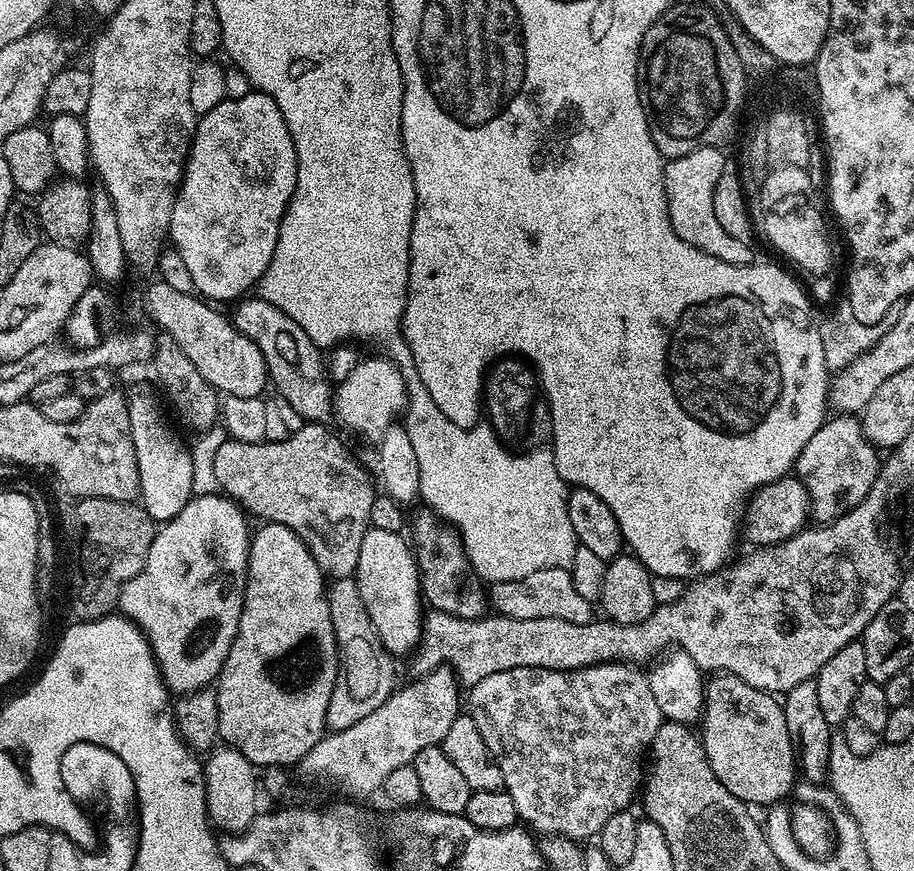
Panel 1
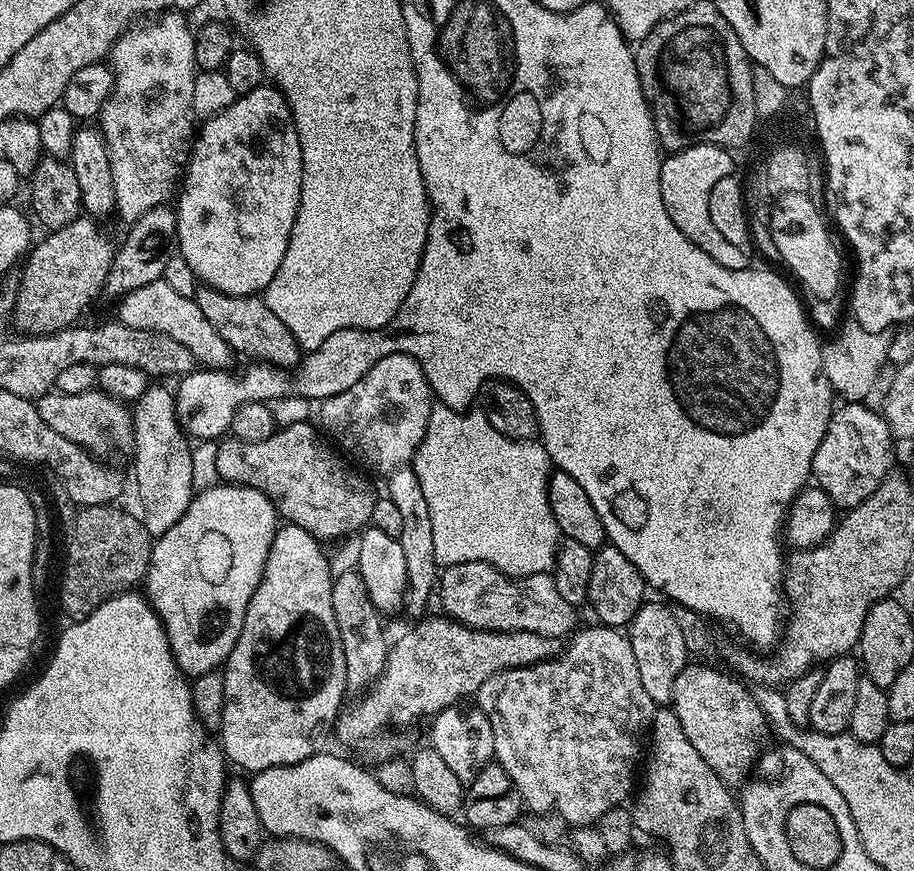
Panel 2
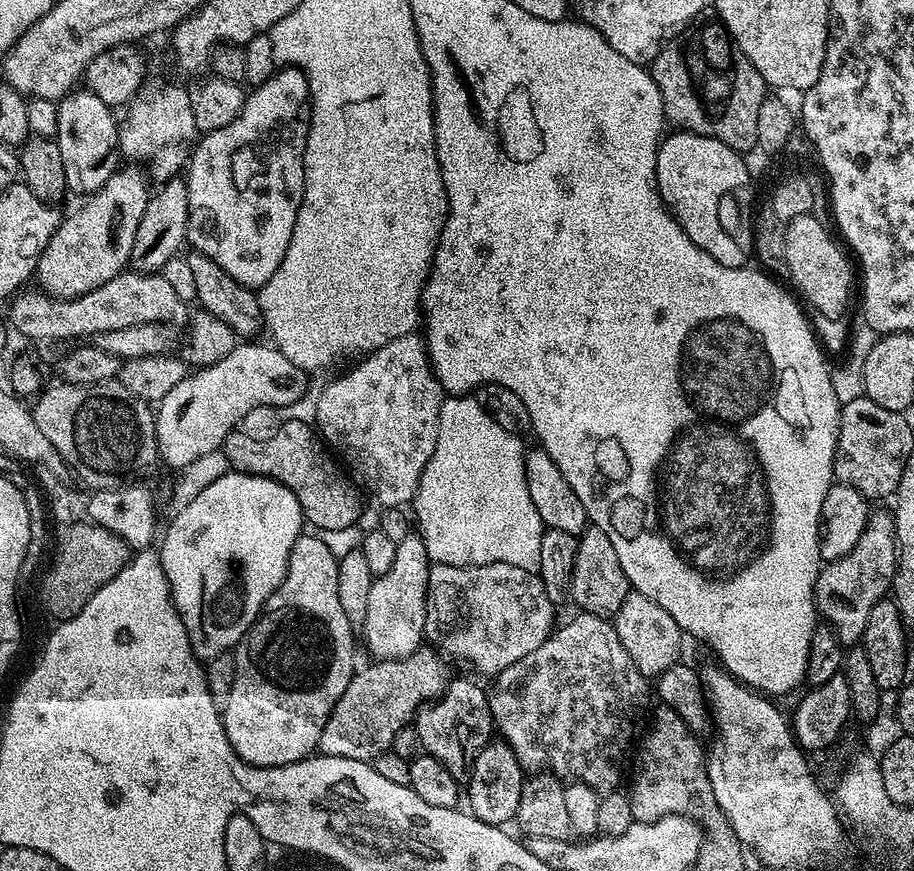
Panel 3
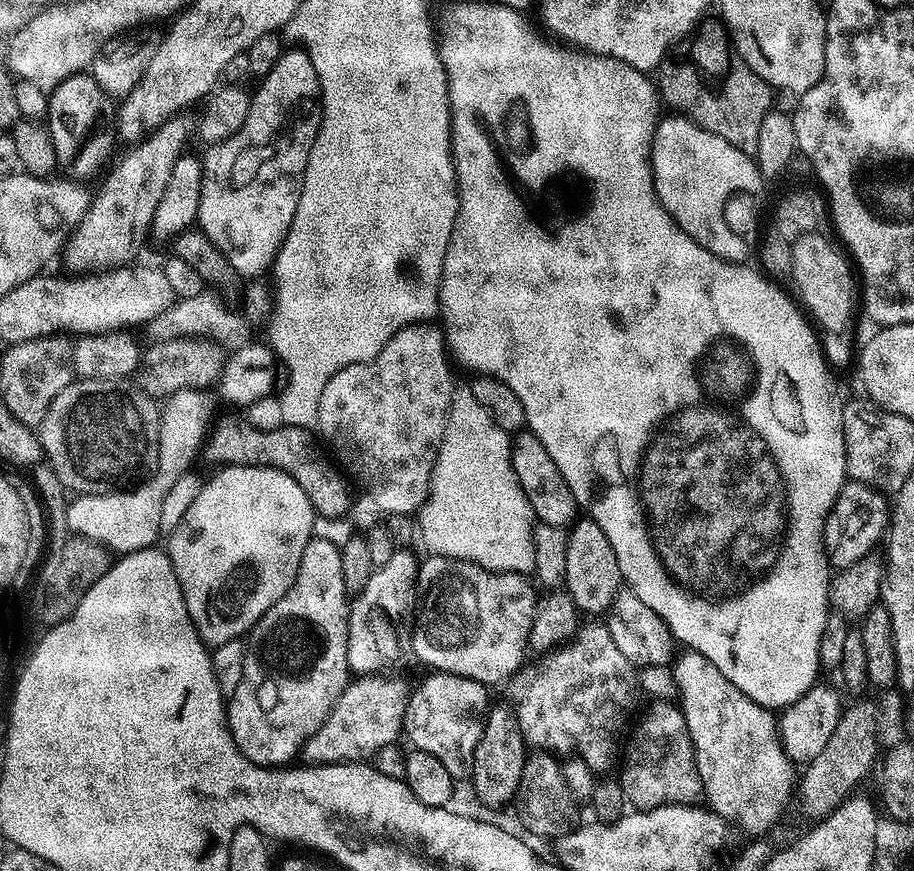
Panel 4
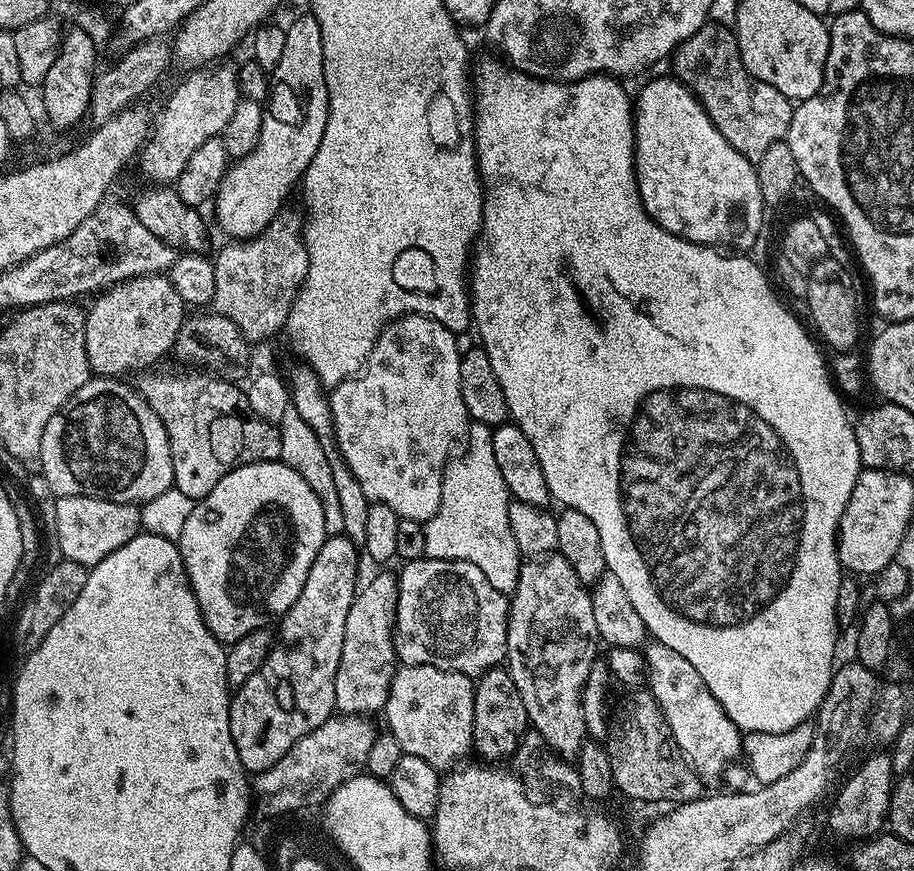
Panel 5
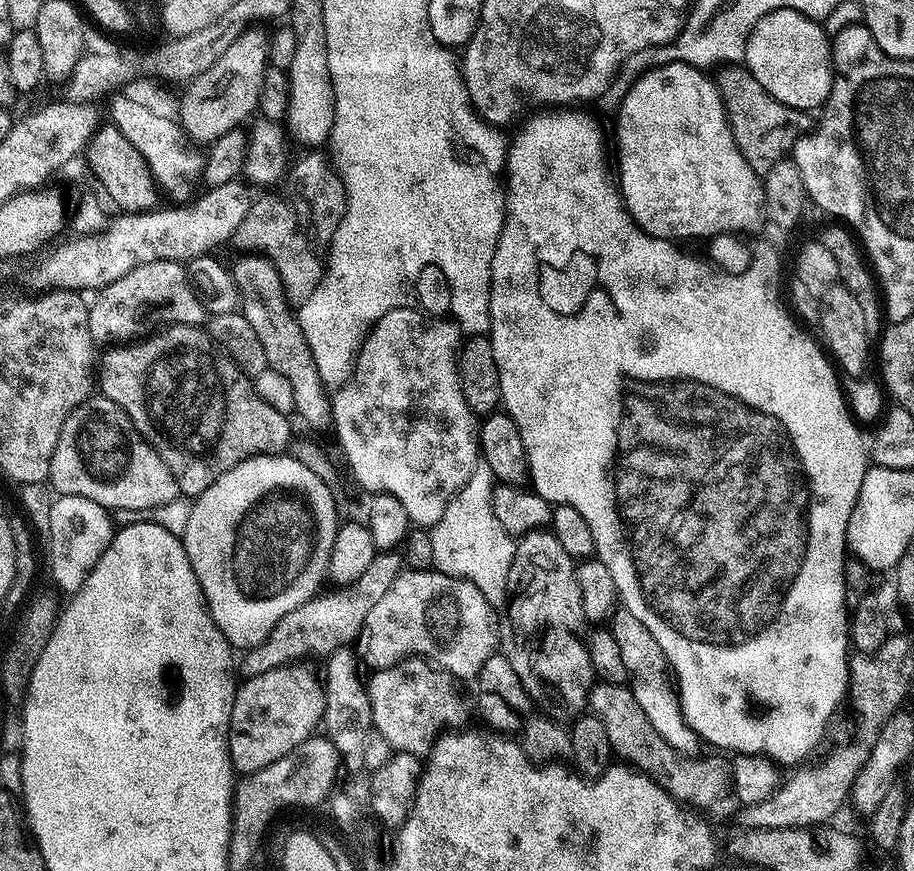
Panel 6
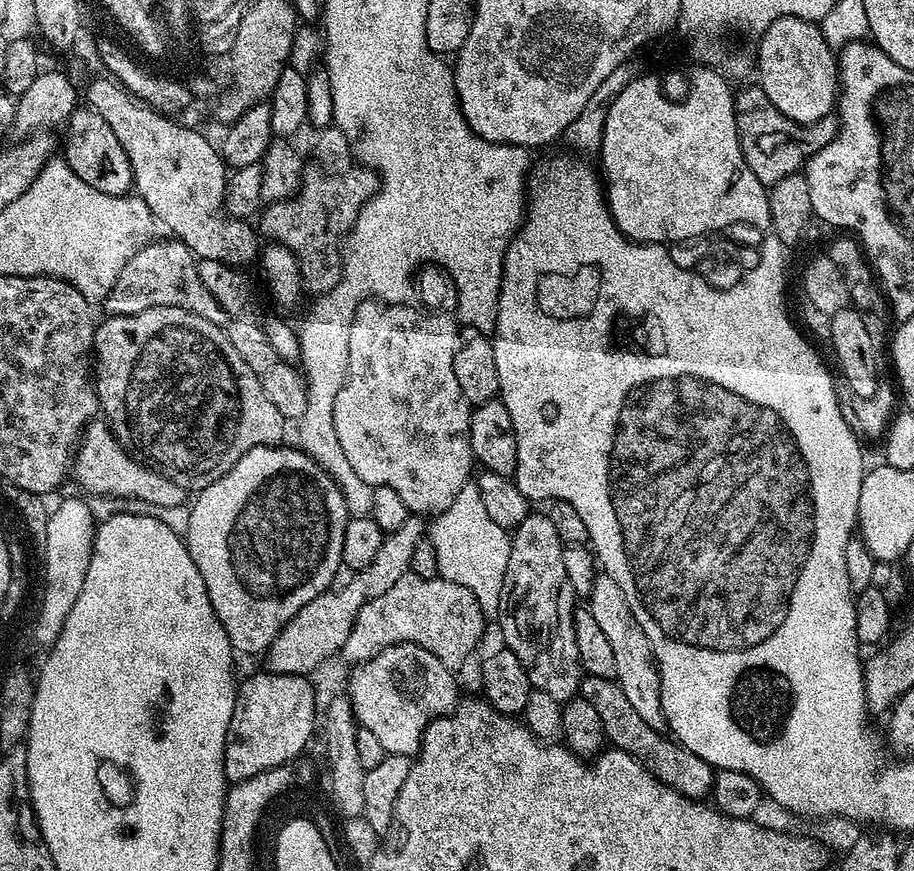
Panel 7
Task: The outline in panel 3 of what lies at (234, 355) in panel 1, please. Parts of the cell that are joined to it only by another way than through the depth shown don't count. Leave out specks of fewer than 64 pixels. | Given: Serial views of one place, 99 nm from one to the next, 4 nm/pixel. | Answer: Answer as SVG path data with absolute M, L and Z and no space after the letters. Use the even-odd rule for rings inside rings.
M125 270L114 278L110 278L110 282L106 282L86 294L75 296L69 300L59 300L57 296L50 296L48 293L39 290L28 291L21 291L11 301L11 304L13 303L12 309L9 310L8 317L6 317L7 323L15 331L17 328L28 340L76 340L72 342L80 342L85 338L95 338L101 332L123 330L125 326L138 326L139 324L171 324L179 326L180 323L180 325L183 325L190 316L189 305L182 298L178 298L177 292L167 284L163 274L145 274Z

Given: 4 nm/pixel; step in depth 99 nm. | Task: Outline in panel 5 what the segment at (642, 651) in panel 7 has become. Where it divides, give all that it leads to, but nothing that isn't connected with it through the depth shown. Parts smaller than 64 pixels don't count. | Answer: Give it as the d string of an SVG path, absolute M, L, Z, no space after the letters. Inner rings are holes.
M649 643L643 649L644 666L648 670L647 687L664 715L670 734L678 750L686 758L690 770L698 774L701 785L716 784L724 767L742 752L742 733L736 723L722 710L722 706L710 694L702 682L698 670L665 644Z

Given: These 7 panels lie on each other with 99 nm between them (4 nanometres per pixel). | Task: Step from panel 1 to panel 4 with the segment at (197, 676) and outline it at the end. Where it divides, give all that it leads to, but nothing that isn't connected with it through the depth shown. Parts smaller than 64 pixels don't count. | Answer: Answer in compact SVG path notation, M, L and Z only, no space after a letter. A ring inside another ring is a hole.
M234 464L221 467L217 472L220 473L210 477L205 488L201 487L197 491L194 502L190 502L190 510L186 510L182 522L178 522L178 526L174 526L174 530L167 533L166 536L166 540L168 540L166 551L174 566L174 574L178 574L178 582L182 586L186 610L190 614L198 634L204 639L204 643L208 645L209 649L222 646L222 642L239 640L245 634L251 633L254 625L266 614L266 610L270 610L270 606L274 606L274 602L278 602L284 597L286 590L290 590L290 586L298 574L298 566L302 562L302 550L306 550L306 546L314 539L312 527L317 518L315 510L312 509L312 503L306 498L306 490L302 490L298 486L298 482L294 482L294 478L290 478L290 474L286 474L282 470L277 468L248 468L244 464Z

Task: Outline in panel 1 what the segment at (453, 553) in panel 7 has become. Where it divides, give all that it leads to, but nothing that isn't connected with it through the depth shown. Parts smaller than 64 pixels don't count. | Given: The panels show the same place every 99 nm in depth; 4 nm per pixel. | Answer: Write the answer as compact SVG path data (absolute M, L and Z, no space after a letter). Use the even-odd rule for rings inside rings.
M396 338L386 341L384 348L387 359L398 366L408 391L402 427L410 434L410 442L414 445L414 454L418 458L420 496L441 521L447 522L458 533L473 573L481 581L497 584L527 578L537 570L571 569L578 545L574 526L570 526L569 489L558 474L555 455L548 450L513 454L484 422L477 423L473 429L454 426L454 422L450 422L450 418L446 418L446 414L434 406L430 390L426 390L422 378L418 378L418 366L414 366L414 354L410 354L408 343L403 338Z

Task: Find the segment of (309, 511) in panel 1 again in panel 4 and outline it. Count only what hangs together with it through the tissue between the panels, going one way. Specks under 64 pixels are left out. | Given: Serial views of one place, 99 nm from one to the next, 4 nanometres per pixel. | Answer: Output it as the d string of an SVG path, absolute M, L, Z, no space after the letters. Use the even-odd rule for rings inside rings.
M243 415L224 416L216 425L211 425L202 448L202 456L204 454L210 463L216 464L215 466L244 464L248 468L282 470L290 474L290 478L294 478L294 482L298 482L302 490L306 490L306 498L312 503L312 509L317 516L347 517L348 507L352 504L352 496L348 493L349 481L327 455L324 457L312 445L312 440L308 436L311 435L302 428L285 426L267 432L258 430L258 426L250 426L250 422Z

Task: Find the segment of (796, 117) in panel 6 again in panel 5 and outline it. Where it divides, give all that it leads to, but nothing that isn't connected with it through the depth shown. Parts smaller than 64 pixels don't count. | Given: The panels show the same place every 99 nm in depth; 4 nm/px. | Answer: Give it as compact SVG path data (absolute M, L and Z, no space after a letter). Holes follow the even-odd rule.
M715 22L704 24L697 32L690 34L690 38L686 38L678 45L670 57L671 64L671 75L675 79L681 80L693 92L698 98L701 108L706 110L706 114L710 114L710 122L714 122L718 134L722 134L724 143L734 146L734 150L738 150L738 154L742 154L742 158L757 165L762 154L769 150L770 146L774 146L774 142L787 137L794 107L793 101L778 90L774 90L774 86L770 86L770 82L762 82L762 78L754 78L754 74L750 74L750 70L746 70L740 57L736 33L731 27Z

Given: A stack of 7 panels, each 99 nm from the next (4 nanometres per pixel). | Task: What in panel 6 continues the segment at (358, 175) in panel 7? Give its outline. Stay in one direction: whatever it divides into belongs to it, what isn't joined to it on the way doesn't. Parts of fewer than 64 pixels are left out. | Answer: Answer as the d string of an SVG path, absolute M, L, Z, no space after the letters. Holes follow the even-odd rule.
M312 150L300 161L293 163L287 169L282 183L275 189L273 196L256 196L253 199L246 218L242 218L242 226L234 230L230 244L231 247L241 248L244 254L263 254L278 270L282 278L284 294L289 305L299 306L318 290L318 282L324 277L326 267L326 253L328 243L332 240L334 230L338 230L338 222L344 217L347 208L345 190L340 177L336 175L329 157L323 151Z

